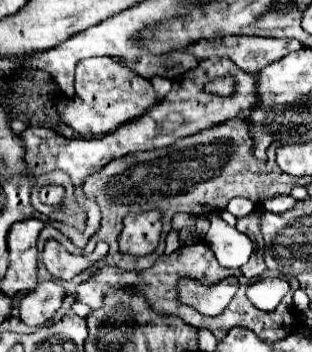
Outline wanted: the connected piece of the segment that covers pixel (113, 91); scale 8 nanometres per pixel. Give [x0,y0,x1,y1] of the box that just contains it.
[58,57,162,135]

